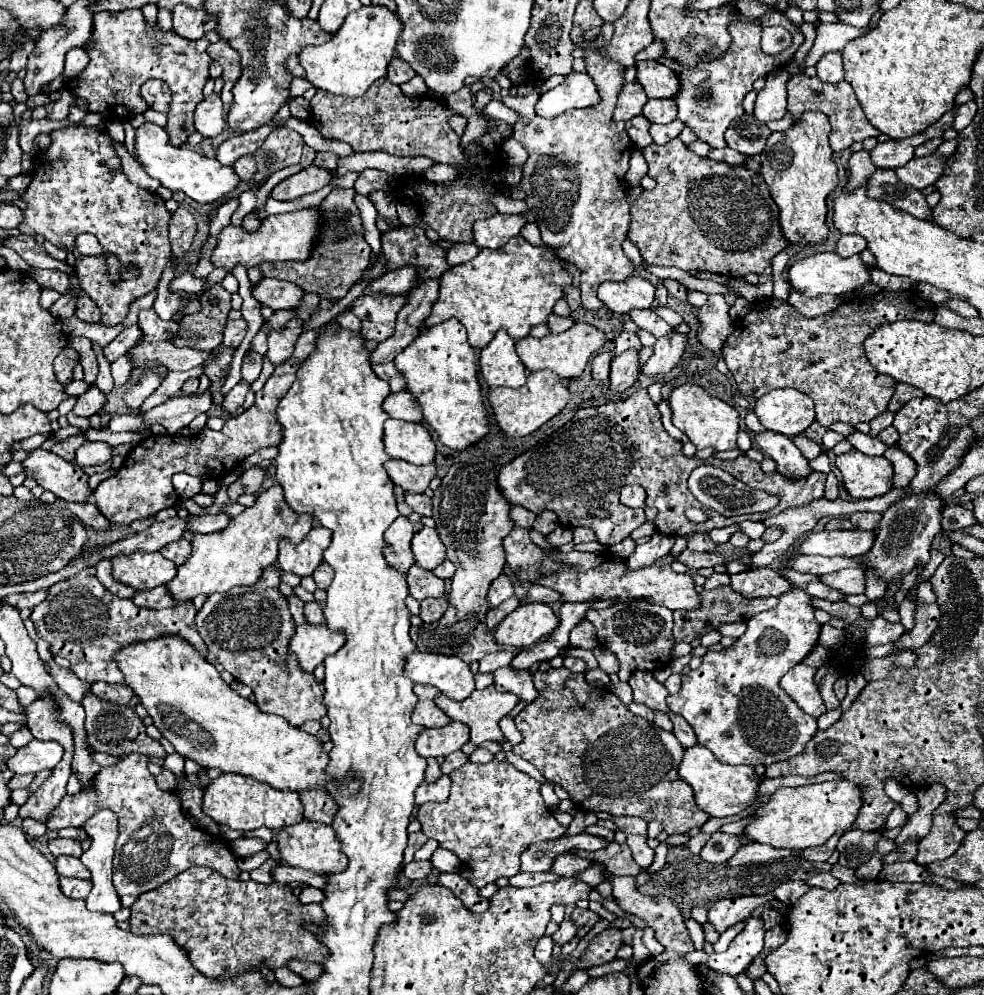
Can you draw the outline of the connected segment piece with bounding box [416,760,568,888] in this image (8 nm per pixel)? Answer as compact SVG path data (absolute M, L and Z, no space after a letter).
M492 760L488 764L474 764L468 762L454 770L450 774L452 788L450 796L444 802L436 804L422 804L418 808L418 822L422 824L422 832L428 838L438 840L438 844L446 850L452 850L460 862L470 870L468 882L474 888L484 888L490 882L496 882L498 878L512 878L520 870L520 854L528 844L540 842L540 840L552 840L566 834L566 826L562 826L552 812L546 808L542 796L540 796L540 782L530 778L528 774L516 770L510 762Z

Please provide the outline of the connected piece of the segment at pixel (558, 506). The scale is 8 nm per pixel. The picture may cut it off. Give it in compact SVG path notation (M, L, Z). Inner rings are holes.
M638 390L626 400L610 402L598 408L582 408L574 414L574 418L556 430L552 436L526 450L512 462L504 464L498 472L498 488L502 496L512 506L522 506L532 514L540 514L542 510L550 510L558 516L558 524L566 528L588 526L596 532L596 540L602 546L614 546L630 536L640 524L646 522L644 508L628 508L620 504L620 488L626 484L640 484L646 490L646 506L658 508L658 516L654 520L656 530L668 536L684 536L690 532L710 532L714 528L722 528L740 520L764 520L768 514L752 514L748 518L726 518L716 512L710 512L710 520L702 524L694 524L684 516L684 510L690 506L702 508L702 504L688 490L688 476L694 468L702 464L722 466L726 472L742 480L744 484L772 492L780 498L780 504L772 514L784 512L788 508L798 508L810 504L816 498L824 496L826 474L812 472L802 480L786 480L778 472L762 472L760 464L750 460L746 454L734 460L718 460L718 458L686 458L682 454L682 444L668 436L660 422L660 412L656 404L650 400L646 390ZM602 506L610 510L608 518L592 518L588 508Z

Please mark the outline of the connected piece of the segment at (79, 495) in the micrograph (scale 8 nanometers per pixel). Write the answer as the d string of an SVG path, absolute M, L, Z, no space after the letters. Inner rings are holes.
M32 450L30 456L22 462L26 476L34 478L38 486L54 492L60 500L66 502L88 502L92 488L88 486L88 474L78 464L60 460L56 454L46 450Z

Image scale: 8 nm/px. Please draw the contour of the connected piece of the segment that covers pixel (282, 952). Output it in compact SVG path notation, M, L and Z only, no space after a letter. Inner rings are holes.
M194 866L160 888L140 895L131 906L129 918L130 930L138 936L146 934L172 934L176 944L184 948L190 958L198 958L196 970L204 972L208 978L228 978L242 972L254 972L260 968L282 968L290 958L306 960L306 962L322 962L328 956L328 950L318 942L318 938L304 928L304 924L312 924L324 920L324 912L320 904L300 904L288 884L258 884L254 880L230 880L214 872L212 868Z

